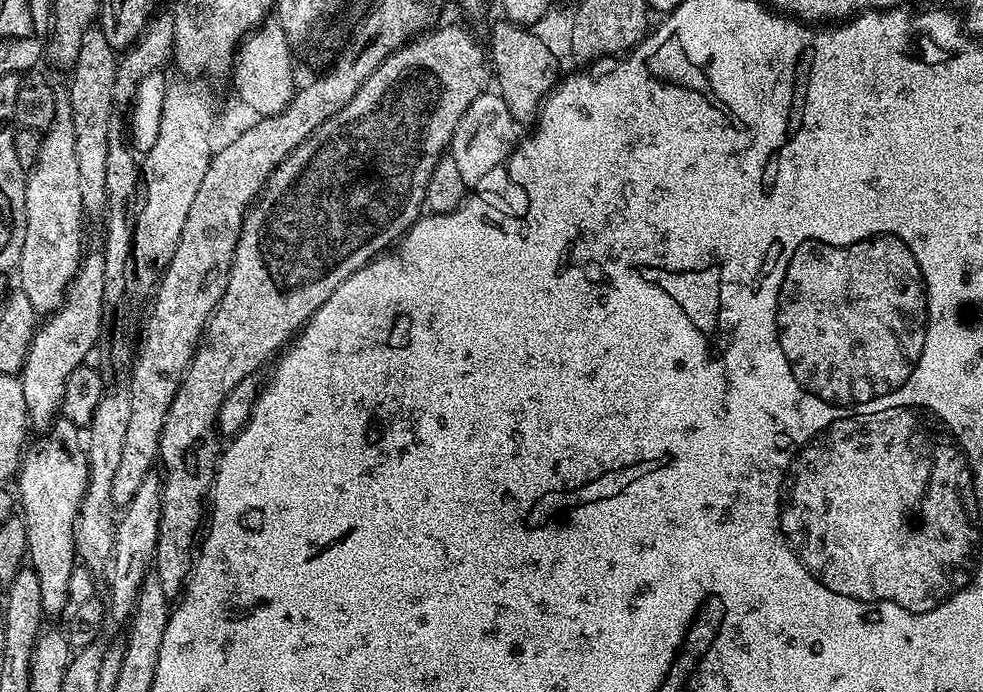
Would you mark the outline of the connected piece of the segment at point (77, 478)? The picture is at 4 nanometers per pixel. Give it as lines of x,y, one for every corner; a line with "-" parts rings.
40,440
34,444
24,453
14,485
20,491
18,504
24,507
22,515
28,528
27,559
38,574
44,611
52,614
69,607
70,574
78,567
74,532
80,503
88,489
88,458
83,451
75,452
60,440

